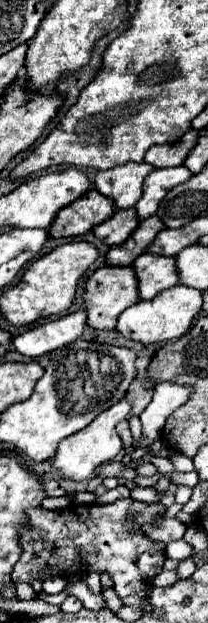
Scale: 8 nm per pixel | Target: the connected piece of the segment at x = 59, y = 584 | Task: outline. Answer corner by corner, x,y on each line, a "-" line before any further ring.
55,575
55,577
49,577
49,579
43,581
45,593
61,593
65,587
67,587
67,579
61,577
61,575

